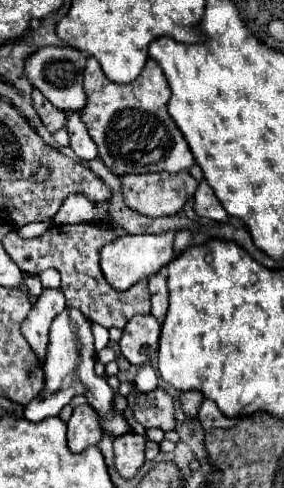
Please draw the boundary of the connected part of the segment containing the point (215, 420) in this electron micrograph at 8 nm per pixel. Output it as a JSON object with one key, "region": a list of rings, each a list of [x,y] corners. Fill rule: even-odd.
{"region":[[[204,399],[202,401],[202,407],[198,411],[198,419],[202,423],[202,427],[208,431],[208,429],[216,429],[216,427],[234,427],[238,423],[238,419],[228,419],[220,413],[218,405],[212,401],[212,399]]]}

